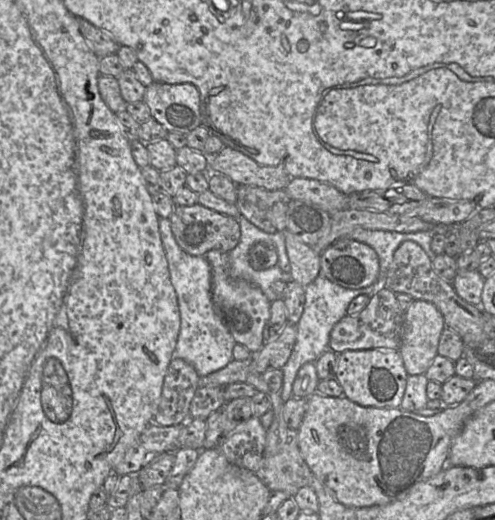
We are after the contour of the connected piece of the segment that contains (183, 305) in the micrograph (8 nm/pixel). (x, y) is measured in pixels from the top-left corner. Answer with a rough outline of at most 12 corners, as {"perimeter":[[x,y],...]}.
{"perimeter":[[159,231],[180,311],[174,357],[200,377],[233,360],[211,266]]}

